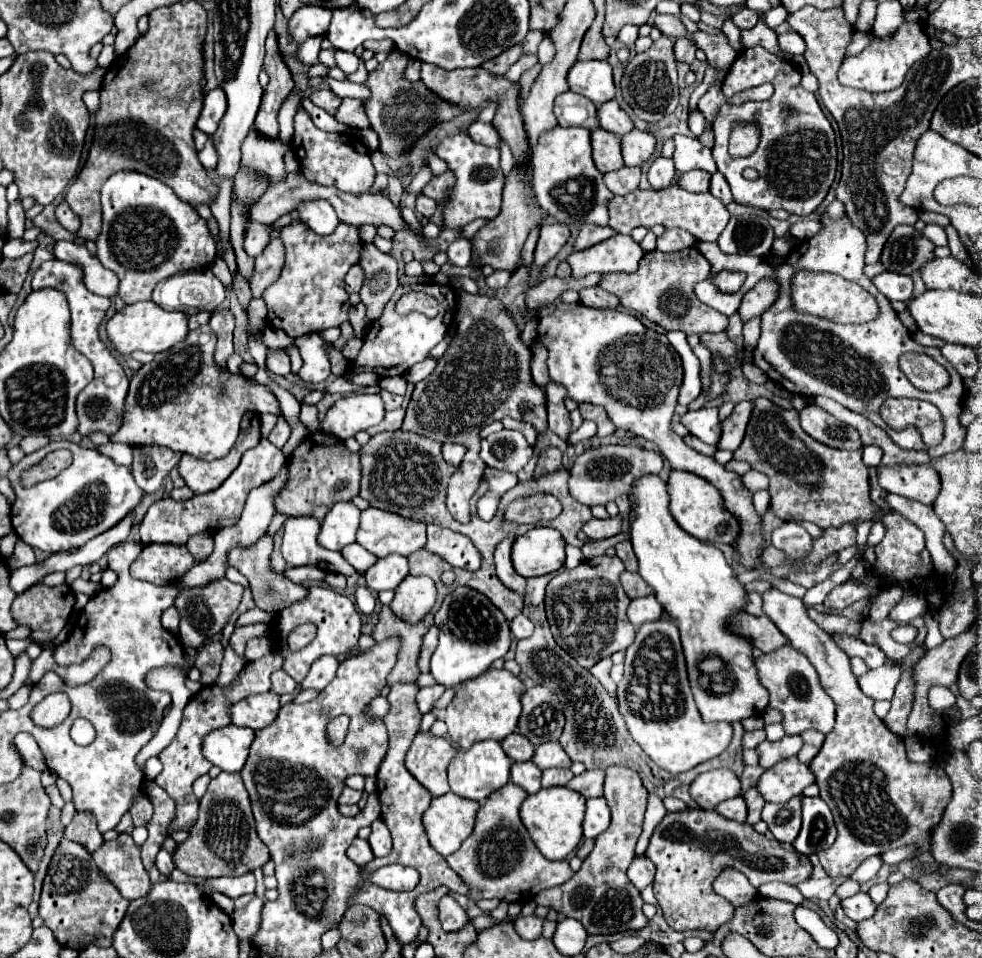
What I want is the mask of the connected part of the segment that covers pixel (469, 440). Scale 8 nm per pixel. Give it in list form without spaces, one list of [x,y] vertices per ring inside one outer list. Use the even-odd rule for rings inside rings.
[[[459,291],[457,305],[459,305],[457,307],[457,333],[455,333],[447,353],[439,359],[435,371],[415,385],[415,391],[413,391],[411,401],[409,401],[407,415],[405,415],[401,429],[433,437],[435,441],[441,441],[441,443],[467,445],[469,453],[461,461],[459,471],[449,481],[447,505],[449,505],[451,515],[457,521],[469,523],[469,499],[477,491],[479,481],[481,481],[485,467],[487,467],[479,459],[479,441],[481,441],[479,433],[481,433],[481,429],[485,425],[489,425],[493,421],[501,421],[503,417],[509,415],[513,419],[529,421],[537,429],[537,433],[543,433],[547,429],[547,395],[545,395],[545,389],[535,385],[531,379],[531,369],[529,369],[531,347],[523,343],[521,331],[515,323],[515,317],[509,311],[505,311],[503,303],[497,297],[479,295],[479,293],[471,295],[471,293]]]

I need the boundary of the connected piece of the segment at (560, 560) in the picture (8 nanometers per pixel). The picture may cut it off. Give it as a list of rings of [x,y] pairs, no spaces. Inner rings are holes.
[[[535,527],[515,539],[511,561],[521,577],[555,573],[565,563],[565,541],[557,529]]]

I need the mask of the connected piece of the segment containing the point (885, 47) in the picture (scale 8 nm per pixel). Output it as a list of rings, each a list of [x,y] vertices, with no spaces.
[[[903,23],[903,27],[885,39],[875,39],[865,51],[859,55],[853,55],[849,59],[843,59],[841,69],[839,69],[839,81],[847,87],[863,89],[863,91],[891,91],[901,85],[905,73],[909,67],[925,57],[931,51],[929,47],[929,37],[925,35],[925,29],[921,23]]]

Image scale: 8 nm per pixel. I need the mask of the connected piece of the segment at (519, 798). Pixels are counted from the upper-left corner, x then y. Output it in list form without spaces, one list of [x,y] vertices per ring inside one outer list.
[[[507,783],[505,787],[497,789],[497,793],[491,793],[477,811],[473,833],[463,841],[459,851],[447,857],[449,867],[469,887],[469,901],[479,903],[481,899],[499,899],[507,903],[517,903],[523,901],[529,893],[531,897],[535,897],[539,891],[563,885],[573,877],[573,869],[567,861],[545,859],[531,841],[525,825],[519,819],[519,807],[525,797],[527,793],[515,783]]]

